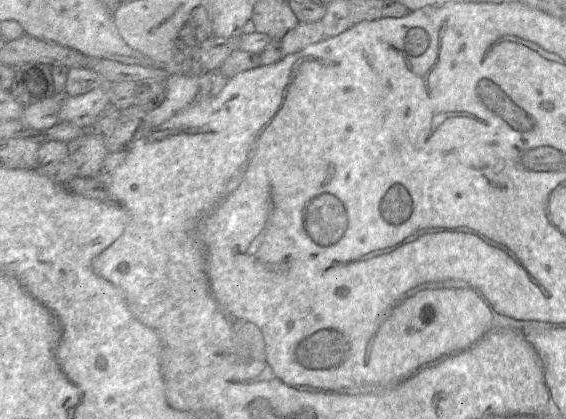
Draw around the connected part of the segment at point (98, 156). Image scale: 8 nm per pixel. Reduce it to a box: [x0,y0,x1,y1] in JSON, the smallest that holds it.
[67,133,108,177]

